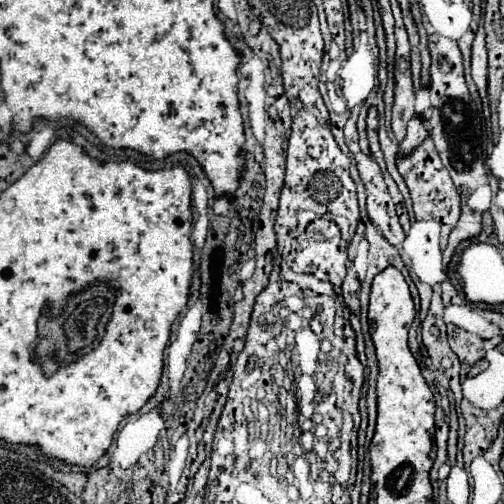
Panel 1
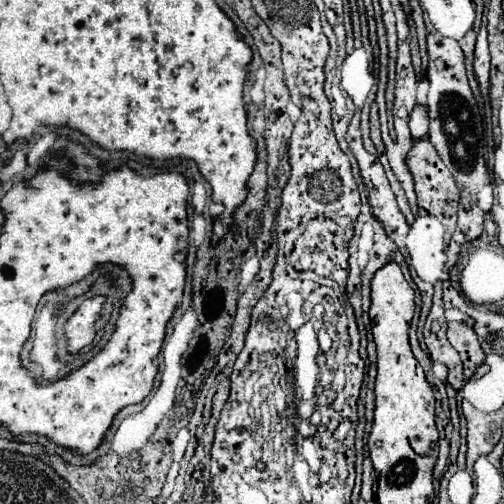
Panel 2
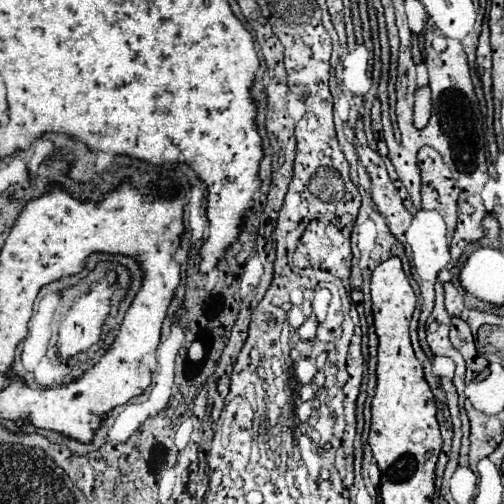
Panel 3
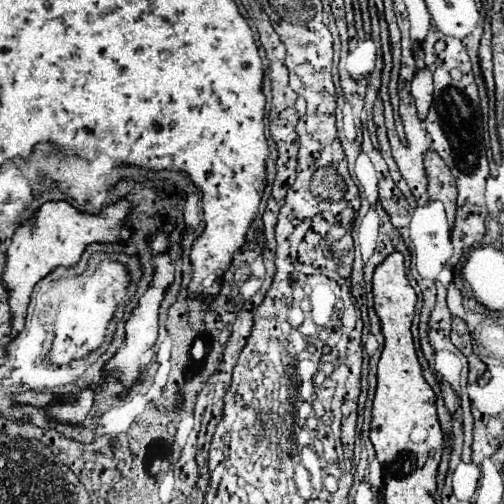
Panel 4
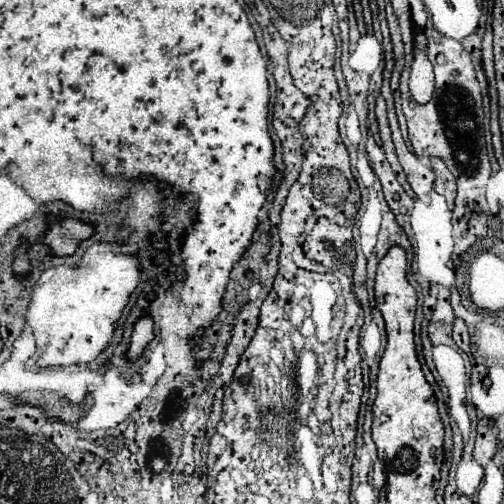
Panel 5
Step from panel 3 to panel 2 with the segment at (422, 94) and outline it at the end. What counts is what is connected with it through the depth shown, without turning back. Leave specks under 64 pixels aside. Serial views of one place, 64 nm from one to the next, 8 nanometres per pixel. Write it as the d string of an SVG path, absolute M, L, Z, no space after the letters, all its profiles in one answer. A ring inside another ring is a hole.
M424 106L414 108L414 112L410 116L410 134L412 134L414 140L428 134L428 114L426 114Z

